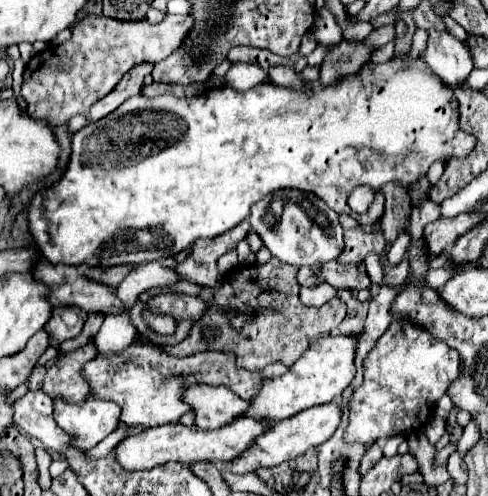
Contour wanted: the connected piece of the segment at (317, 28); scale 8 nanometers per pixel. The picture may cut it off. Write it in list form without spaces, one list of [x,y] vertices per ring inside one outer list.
[[[322,8],[316,12],[316,22],[314,22],[312,34],[320,44],[330,44],[330,46],[336,46],[342,40],[342,30],[336,24],[336,20],[328,8]]]

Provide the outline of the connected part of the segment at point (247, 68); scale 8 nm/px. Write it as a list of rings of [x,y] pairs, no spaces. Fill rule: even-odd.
[[[234,62],[224,76],[226,84],[236,90],[248,90],[248,88],[264,82],[266,78],[268,78],[268,74],[258,64],[246,64],[246,62]]]

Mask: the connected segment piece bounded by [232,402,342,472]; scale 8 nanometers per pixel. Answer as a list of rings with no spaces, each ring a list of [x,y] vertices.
[[[326,402],[324,406],[314,406],[312,410],[302,410],[300,414],[286,418],[284,422],[276,422],[270,426],[268,432],[264,432],[262,436],[256,438],[256,442],[252,444],[250,450],[246,450],[242,456],[238,456],[232,462],[232,472],[252,472],[264,466],[276,466],[282,460],[292,460],[296,456],[302,456],[306,450],[310,448],[318,448],[322,446],[328,438],[332,438],[332,434],[336,432],[338,424],[342,418],[342,410],[338,402]]]

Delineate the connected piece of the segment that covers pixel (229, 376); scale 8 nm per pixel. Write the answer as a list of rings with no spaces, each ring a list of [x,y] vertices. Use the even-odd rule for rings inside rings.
[[[132,342],[122,352],[106,352],[98,354],[90,360],[82,374],[90,382],[92,396],[102,400],[112,400],[122,408],[120,422],[126,426],[160,426],[168,422],[178,422],[182,414],[190,412],[188,404],[184,402],[184,390],[194,384],[208,384],[208,386],[226,386],[234,394],[244,400],[252,400],[252,394],[260,390],[264,378],[276,378],[284,374],[288,368],[278,362],[276,366],[266,366],[262,372],[248,372],[236,366],[236,354],[224,354],[220,350],[204,350],[190,354],[188,358],[176,358],[166,354],[154,344],[148,342]]]

